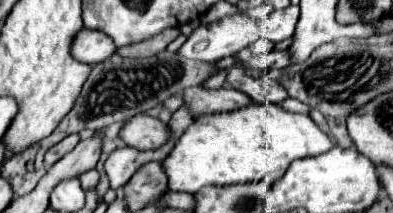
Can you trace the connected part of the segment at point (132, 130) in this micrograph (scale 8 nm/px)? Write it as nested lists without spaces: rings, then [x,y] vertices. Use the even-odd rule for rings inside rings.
[[[140,114],[140,116],[134,116],[120,130],[120,136],[128,146],[136,150],[156,150],[172,138],[172,130],[162,120],[152,118],[148,114]]]

